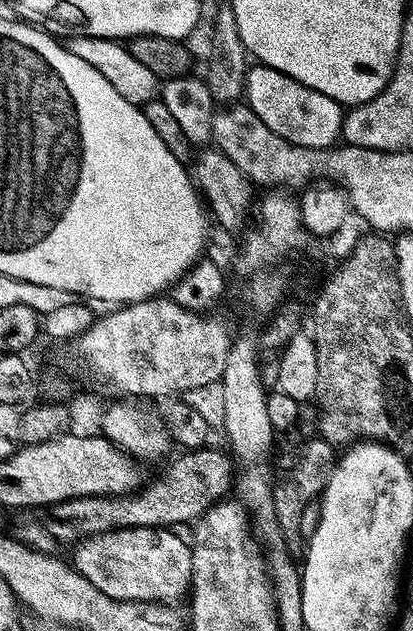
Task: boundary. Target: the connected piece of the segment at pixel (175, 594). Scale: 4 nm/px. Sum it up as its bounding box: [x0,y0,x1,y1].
[73,527,191,605]

